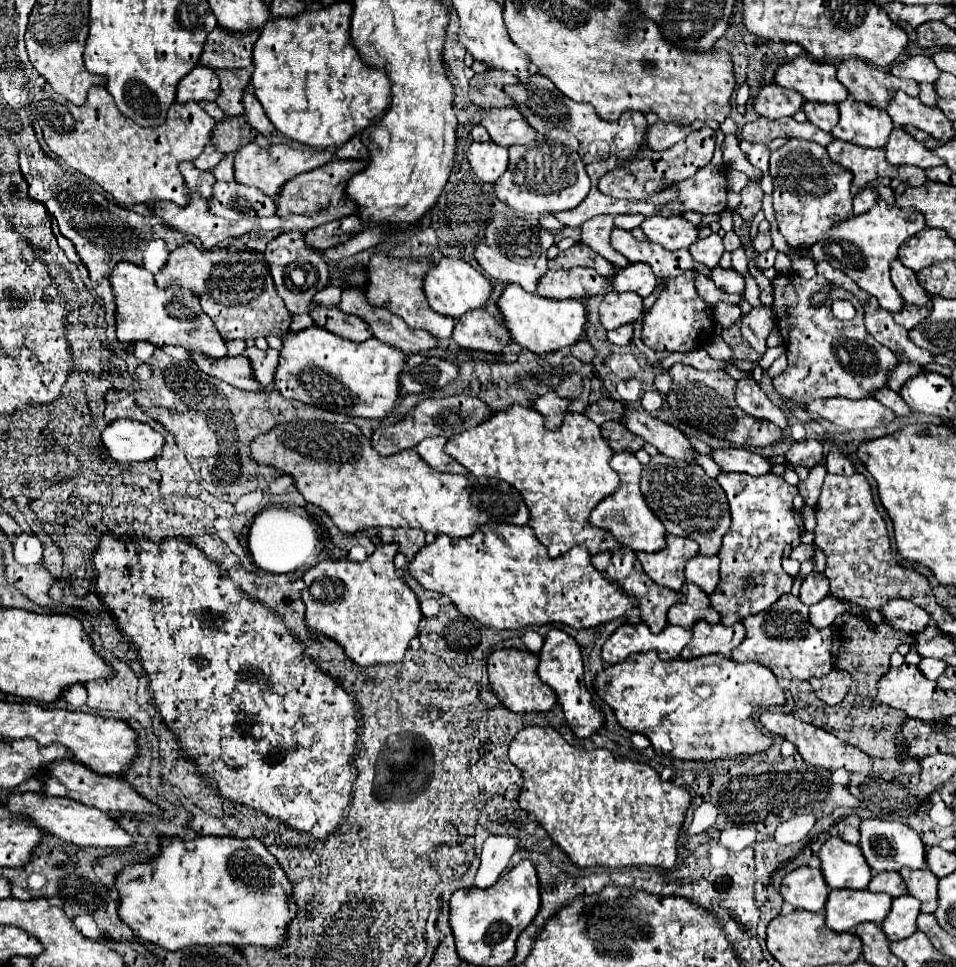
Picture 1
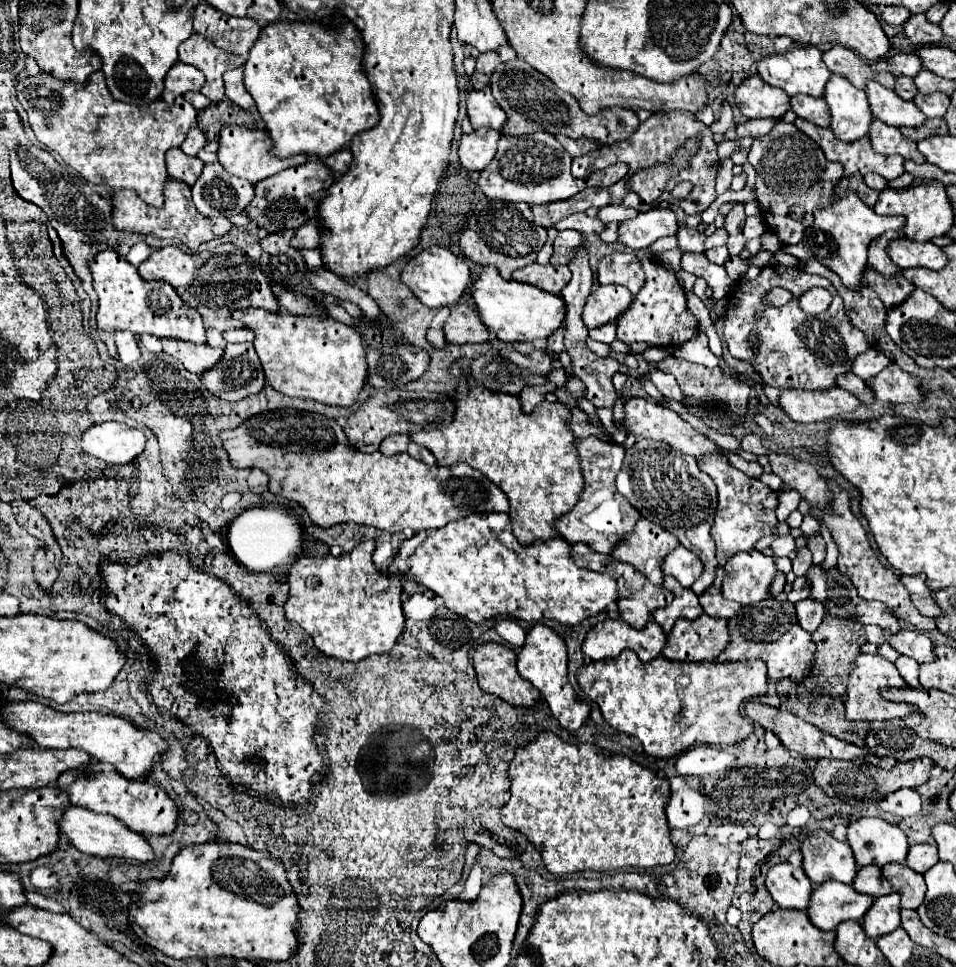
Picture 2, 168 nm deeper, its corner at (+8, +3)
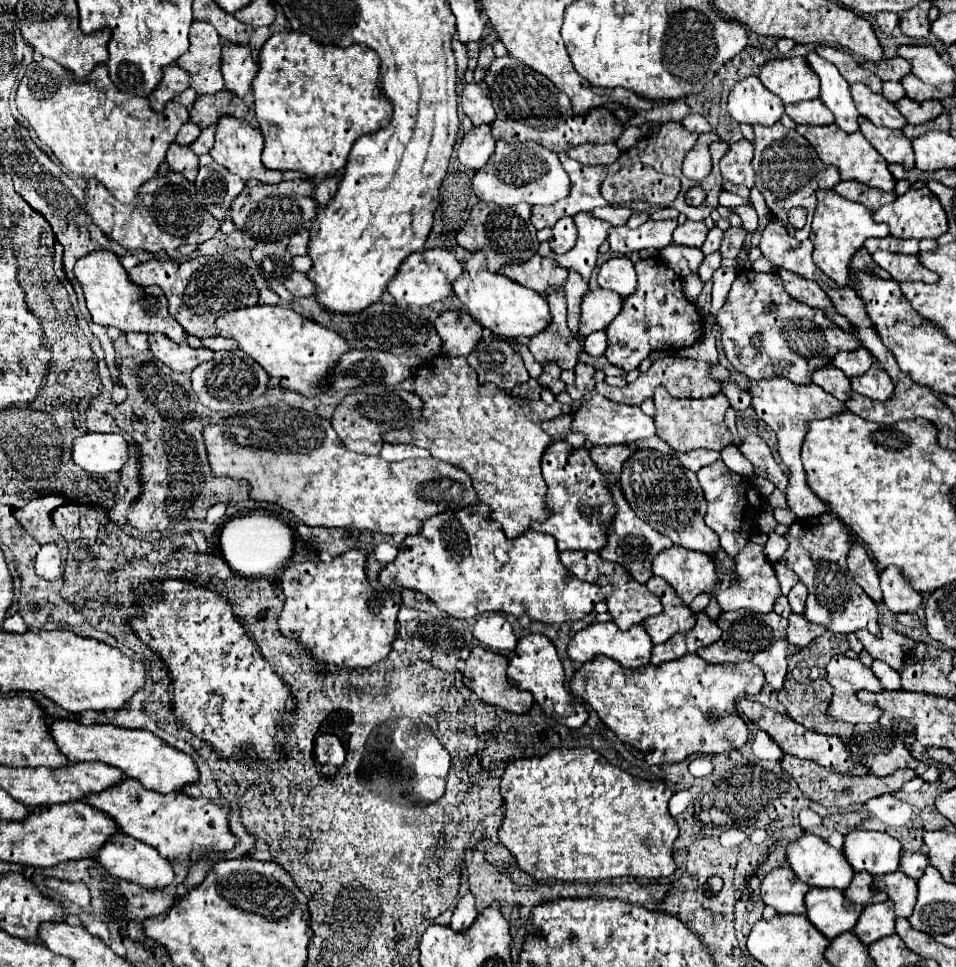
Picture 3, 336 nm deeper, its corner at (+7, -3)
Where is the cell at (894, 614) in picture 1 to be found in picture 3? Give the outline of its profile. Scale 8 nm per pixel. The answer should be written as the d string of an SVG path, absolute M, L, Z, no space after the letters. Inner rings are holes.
M823 513L819 517L797 519L785 539L789 541L789 549L783 553L779 563L795 571L801 583L809 589L805 617L811 623L819 623L833 633L855 633L859 629L867 629L873 635L879 635L879 621L877 621L877 605L871 597L853 581L845 557L849 551L851 531L837 519L833 513Z

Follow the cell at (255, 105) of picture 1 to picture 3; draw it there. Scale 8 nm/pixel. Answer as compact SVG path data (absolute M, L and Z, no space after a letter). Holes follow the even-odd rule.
M223 43L223 79L225 89L245 97L251 91L251 81L257 73L257 61L251 57L251 49L245 45Z

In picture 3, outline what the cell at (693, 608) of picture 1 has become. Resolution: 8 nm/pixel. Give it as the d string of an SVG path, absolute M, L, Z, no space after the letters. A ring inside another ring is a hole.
M651 577L645 585L649 591L653 591L661 603L663 603L663 613L657 617L649 617L643 621L643 627L651 635L651 641L665 643L669 637L675 633L681 633L689 627L695 625L695 613L691 611L689 605L681 605L681 597L673 593L673 587L661 579L661 577Z

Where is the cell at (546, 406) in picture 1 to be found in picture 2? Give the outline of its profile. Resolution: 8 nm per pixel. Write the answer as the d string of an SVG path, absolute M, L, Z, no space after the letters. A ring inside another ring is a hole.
M546 381L544 385L528 385L528 387L524 387L524 391L520 391L520 395L518 395L522 411L532 413L532 409L544 401L544 395L548 391L554 391L554 389L556 389L556 385L550 383L550 381Z

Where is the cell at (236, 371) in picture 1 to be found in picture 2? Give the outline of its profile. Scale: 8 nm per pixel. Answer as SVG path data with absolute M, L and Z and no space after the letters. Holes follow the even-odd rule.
M164 337L162 341L162 351L174 359L178 359L188 371L200 375L200 371L212 367L212 363L220 361L220 353L224 353L224 349L220 347L210 347L210 345L196 345L196 343L188 343L182 339L172 339L172 337Z

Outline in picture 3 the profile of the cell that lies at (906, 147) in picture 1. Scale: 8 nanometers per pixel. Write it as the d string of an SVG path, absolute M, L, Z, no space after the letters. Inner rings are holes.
M859 117L859 129L869 143L883 155L887 163L899 163L905 169L913 169L913 147L911 141L899 129L887 129L873 125L869 119Z

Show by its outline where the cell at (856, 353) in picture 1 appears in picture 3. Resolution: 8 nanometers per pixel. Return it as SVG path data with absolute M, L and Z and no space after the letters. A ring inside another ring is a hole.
M745 269L737 275L725 305L719 311L721 343L729 363L735 371L747 375L753 381L787 377L793 383L811 385L811 375L817 369L829 367L833 357L841 351L853 351L859 347L855 335L843 331L831 317L819 307L809 307L797 301L785 291L781 277L773 273L757 273ZM775 303L777 309L765 313L765 305ZM751 331L761 331L761 349L751 345Z

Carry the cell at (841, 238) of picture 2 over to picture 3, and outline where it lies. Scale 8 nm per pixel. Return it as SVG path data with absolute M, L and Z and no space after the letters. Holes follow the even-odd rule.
M833 189L817 191L817 209L815 209L813 227L811 227L811 241L815 245L813 263L837 285L845 287L849 283L851 257L857 253L857 249L863 247L865 239L887 237L887 235L889 235L889 227L885 223L875 223L871 217L871 211L865 209L863 205L841 197Z

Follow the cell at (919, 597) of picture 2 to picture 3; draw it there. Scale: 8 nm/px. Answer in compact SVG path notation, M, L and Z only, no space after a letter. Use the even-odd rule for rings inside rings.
M887 567L881 571L881 589L883 589L883 603L895 613L917 611L923 603L921 593L917 593L905 575L897 567Z

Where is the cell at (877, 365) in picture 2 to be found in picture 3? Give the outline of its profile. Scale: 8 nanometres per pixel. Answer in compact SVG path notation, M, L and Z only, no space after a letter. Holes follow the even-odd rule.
M859 347L849 353L837 353L837 357L833 359L833 365L841 369L847 377L857 377L873 365L873 355L865 347Z

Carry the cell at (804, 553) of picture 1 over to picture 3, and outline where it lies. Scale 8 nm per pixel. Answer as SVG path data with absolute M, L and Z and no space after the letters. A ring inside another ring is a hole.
M771 533L769 535L769 541L767 541L767 545L765 545L765 555L767 555L767 559L769 561L779 561L779 557L785 553L785 549L787 549L787 541L785 541L785 537L781 537L781 535L777 535L777 533Z

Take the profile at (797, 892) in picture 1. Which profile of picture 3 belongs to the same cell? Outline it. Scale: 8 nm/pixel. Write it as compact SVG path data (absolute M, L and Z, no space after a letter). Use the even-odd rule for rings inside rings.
M789 867L773 869L761 883L761 897L765 905L777 913L805 913L805 893L809 887L797 881L797 875Z

